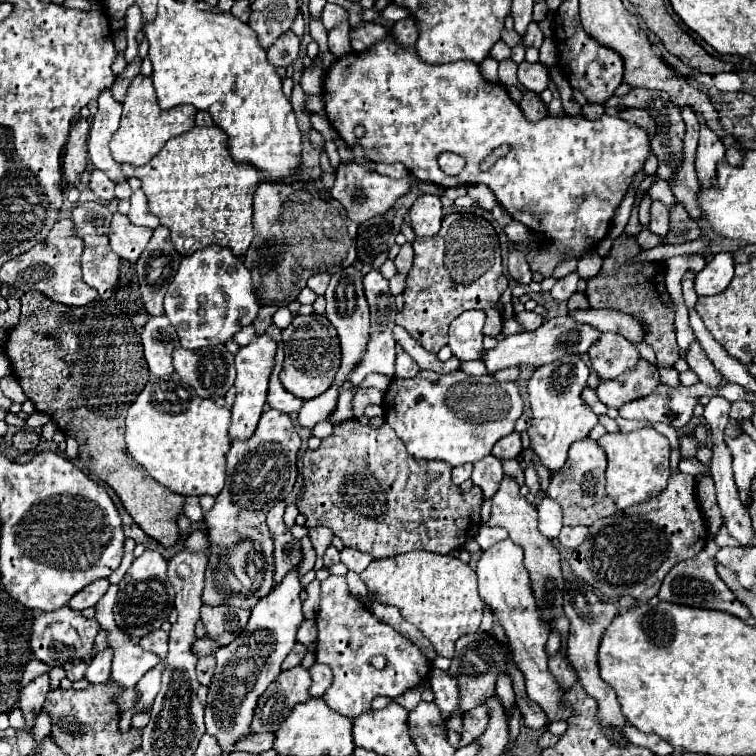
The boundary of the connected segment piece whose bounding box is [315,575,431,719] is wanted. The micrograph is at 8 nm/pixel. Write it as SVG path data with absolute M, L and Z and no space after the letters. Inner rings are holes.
M329 575L325 581L321 581L321 609L317 615L317 629L319 629L319 637L317 637L317 663L325 663L331 667L333 671L333 685L327 689L323 701L337 713L345 715L345 717L359 717L361 713L365 713L371 707L371 701L375 697L389 697L395 699L399 695L403 695L407 689L419 685L421 681L427 679L429 671L431 671L431 663L429 659L409 641L405 639L399 631L395 631L393 627L381 623L347 587L347 579L345 577L337 577L337 575ZM375 655L385 655L387 657L387 667L377 671L375 667L369 665L369 659Z

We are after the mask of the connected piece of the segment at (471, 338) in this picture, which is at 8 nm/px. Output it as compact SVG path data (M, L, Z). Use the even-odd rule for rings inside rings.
M465 311L449 327L449 347L459 361L481 359L483 347L483 311Z

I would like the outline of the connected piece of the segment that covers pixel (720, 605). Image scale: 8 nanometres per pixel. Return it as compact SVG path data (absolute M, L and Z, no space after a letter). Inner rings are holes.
M709 541L707 547L699 555L695 555L689 561L677 563L663 579L663 585L657 593L659 601L669 601L669 603L687 605L687 607L701 607L701 609L717 609L717 611L729 613L733 617L739 617L743 621L751 619L749 609L741 601L737 601L737 597L731 593L731 589L719 579L717 571L715 571L715 565L717 565L715 553L717 553L717 545L715 545L715 541Z

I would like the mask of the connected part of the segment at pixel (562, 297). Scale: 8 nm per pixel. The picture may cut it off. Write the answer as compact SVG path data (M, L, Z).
M571 273L555 283L555 287L551 289L551 295L559 301L567 301L573 293L577 293L577 283L579 283L579 275Z

